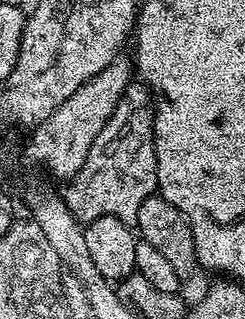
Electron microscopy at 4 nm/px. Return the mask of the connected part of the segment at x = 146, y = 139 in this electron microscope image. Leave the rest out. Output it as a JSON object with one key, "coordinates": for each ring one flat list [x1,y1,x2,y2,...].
{"coordinates":[[130,82,113,117,103,126,99,138,87,154,87,162,68,181,63,199,67,210,84,226,95,218,114,216,125,224,137,223,139,206,158,191,157,155,153,145,153,113,155,100,150,89,141,82]]}

